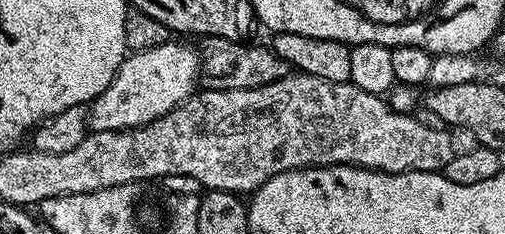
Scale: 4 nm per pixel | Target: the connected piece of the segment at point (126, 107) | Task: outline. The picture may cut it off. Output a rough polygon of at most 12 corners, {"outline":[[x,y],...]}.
{"outline":[[129,53],[90,103],[93,131],[133,130],[197,93],[200,56]]}

